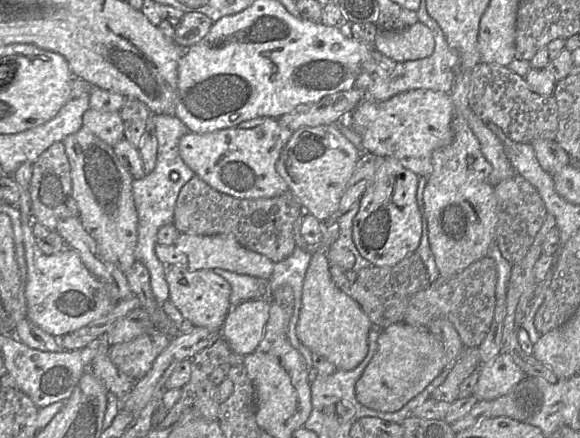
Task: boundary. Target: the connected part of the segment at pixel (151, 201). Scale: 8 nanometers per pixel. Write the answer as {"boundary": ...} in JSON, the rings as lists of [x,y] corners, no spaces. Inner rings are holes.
{"boundary":[[[155,115],[156,137],[158,141],[157,159],[153,171],[141,179],[133,179],[132,194],[138,215],[137,245],[135,259],[148,270],[151,287],[156,300],[162,304],[169,299],[169,288],[165,279],[166,266],[155,254],[159,229],[173,222],[174,210],[181,188],[195,173],[183,161],[179,154],[179,141],[189,132],[185,124],[176,115]]]}

